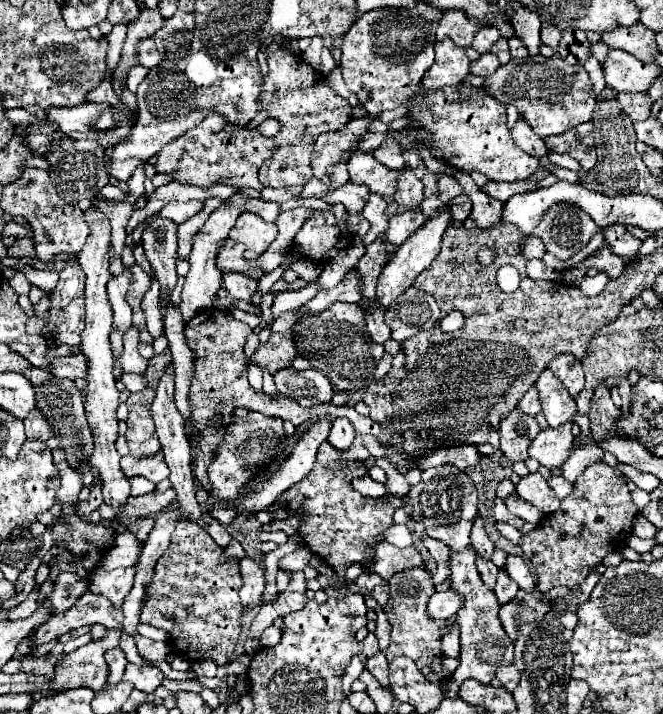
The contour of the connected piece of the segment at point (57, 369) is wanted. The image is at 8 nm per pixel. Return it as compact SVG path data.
M66 355L66 357L58 357L58 361L54 361L54 365L50 365L48 371L54 373L54 377L76 381L76 379L86 379L88 363L84 355Z

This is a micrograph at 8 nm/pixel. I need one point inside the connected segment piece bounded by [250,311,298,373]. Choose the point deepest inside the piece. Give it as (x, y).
(278, 353)

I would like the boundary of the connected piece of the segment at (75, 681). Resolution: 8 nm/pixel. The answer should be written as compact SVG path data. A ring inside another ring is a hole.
M110 629L102 641L88 643L72 653L68 653L62 663L58 663L58 671L54 681L50 681L52 689L76 689L90 687L92 691L100 691L106 685L108 669L104 661L104 651L118 645L120 633Z

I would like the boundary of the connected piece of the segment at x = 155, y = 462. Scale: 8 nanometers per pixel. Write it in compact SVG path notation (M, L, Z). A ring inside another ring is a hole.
M162 451L154 457L142 457L142 459L134 459L134 457L122 457L120 459L120 465L122 465L122 471L128 475L128 477L134 477L134 475L142 475L146 477L148 481L152 483L160 483L162 479L166 479L170 473L166 461L164 461L164 455Z

